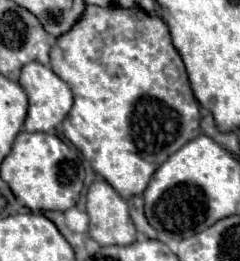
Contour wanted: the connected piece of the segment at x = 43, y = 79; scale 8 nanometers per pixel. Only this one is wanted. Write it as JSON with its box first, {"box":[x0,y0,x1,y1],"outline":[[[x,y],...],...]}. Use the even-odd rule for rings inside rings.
{"box":[20,62,72,132],"outline":[[[30,62],[22,68],[20,74],[20,86],[26,90],[28,100],[30,100],[30,108],[28,108],[28,116],[26,116],[26,124],[24,130],[26,132],[50,132],[54,130],[70,112],[72,108],[72,92],[68,88],[68,84],[64,80],[60,80],[50,66],[44,66],[40,62]]]}

